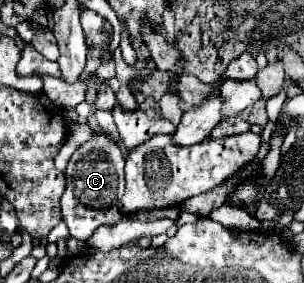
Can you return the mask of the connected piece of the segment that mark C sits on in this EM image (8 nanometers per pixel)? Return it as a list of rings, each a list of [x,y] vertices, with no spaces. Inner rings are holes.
[[[95,131],[89,141],[85,141],[75,149],[65,169],[67,189],[61,195],[61,213],[63,213],[63,221],[69,227],[71,237],[79,241],[87,241],[97,227],[119,223],[123,219],[123,215],[117,209],[119,197],[123,197],[125,191],[123,167],[125,167],[123,149],[105,131]]]

